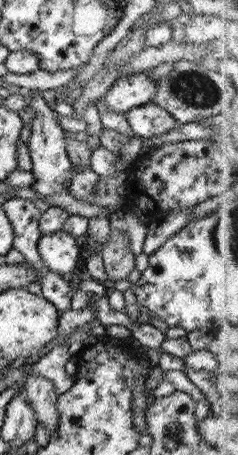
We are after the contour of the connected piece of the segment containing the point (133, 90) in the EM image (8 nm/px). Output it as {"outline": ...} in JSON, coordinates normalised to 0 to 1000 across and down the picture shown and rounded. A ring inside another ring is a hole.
{"outline":[[[605,158],[496,169],[429,213],[471,246],[529,251],[550,237],[630,226],[660,180]]]}

